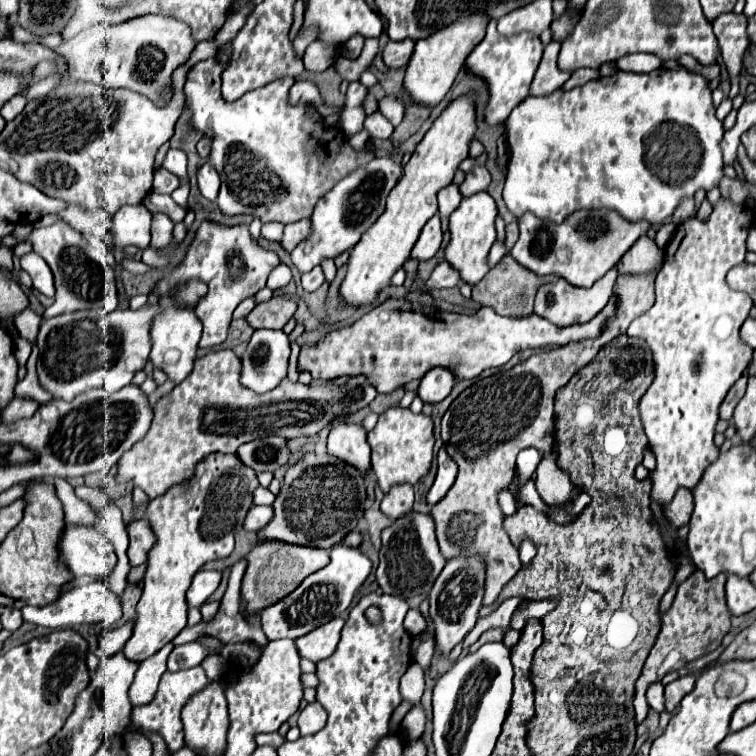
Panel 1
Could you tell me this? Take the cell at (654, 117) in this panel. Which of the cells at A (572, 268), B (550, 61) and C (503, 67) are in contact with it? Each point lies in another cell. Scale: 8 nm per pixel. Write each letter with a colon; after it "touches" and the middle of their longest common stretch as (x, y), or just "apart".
A: touches (585, 208)
B: touches (545, 95)
C: touches (514, 107)

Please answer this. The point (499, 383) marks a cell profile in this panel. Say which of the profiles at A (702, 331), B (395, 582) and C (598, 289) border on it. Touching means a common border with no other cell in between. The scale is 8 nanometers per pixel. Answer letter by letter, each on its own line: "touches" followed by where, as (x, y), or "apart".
A: touches (648, 308)
B: touches (436, 538)
C: touches (615, 284)

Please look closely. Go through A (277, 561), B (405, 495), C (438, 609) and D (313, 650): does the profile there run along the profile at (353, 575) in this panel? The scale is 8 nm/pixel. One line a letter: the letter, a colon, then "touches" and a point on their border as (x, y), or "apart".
A: touches (299, 585)
B: apart
C: apart
D: touches (317, 627)

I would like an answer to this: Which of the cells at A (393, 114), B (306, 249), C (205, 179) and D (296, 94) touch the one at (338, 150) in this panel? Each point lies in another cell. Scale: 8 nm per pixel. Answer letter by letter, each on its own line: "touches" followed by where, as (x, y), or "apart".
A: apart
B: touches (338, 181)
C: touches (219, 180)
D: touches (287, 96)

